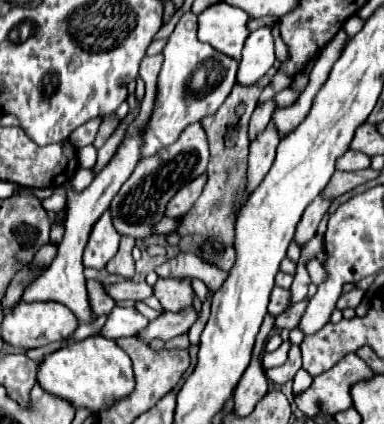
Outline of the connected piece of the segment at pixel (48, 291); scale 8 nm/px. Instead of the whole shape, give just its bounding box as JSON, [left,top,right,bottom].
[23,120,149,322]

